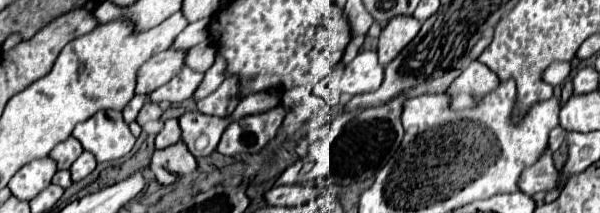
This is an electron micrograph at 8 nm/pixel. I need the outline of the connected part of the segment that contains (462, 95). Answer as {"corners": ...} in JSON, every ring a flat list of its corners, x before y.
{"corners":[[471,61,471,65,451,83,447,95,451,97,453,109,465,109,477,105,475,97,481,97,499,87,499,77,479,61]]}

